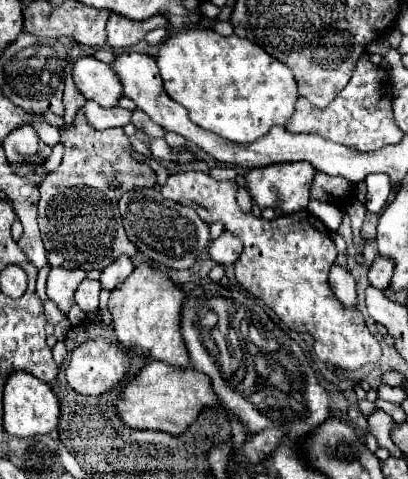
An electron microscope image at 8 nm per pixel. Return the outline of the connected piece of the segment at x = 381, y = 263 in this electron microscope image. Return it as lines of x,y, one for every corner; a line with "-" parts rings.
380,254
376,256
374,264
370,266
370,272
368,272
368,280
374,288
380,288
380,290
386,290
386,286
390,284
390,278
392,278
392,266
390,262
386,262
386,258
382,258

